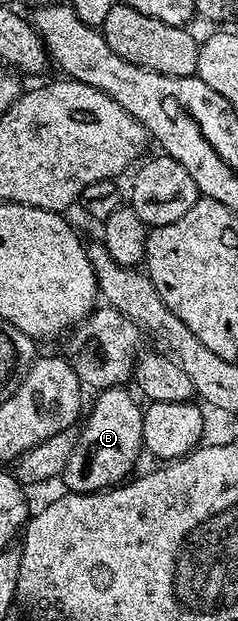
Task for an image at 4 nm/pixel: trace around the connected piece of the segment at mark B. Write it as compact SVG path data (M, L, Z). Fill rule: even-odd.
M117 387L115 389L101 389L95 394L96 402L92 405L92 410L83 418L82 424L76 433L76 442L70 451L70 459L66 459L66 467L62 474L63 488L70 493L102 493L105 489L111 489L129 480L132 468L136 465L140 453L144 449L142 439L142 419L144 409L141 402L135 396L131 397L127 393L127 388Z

